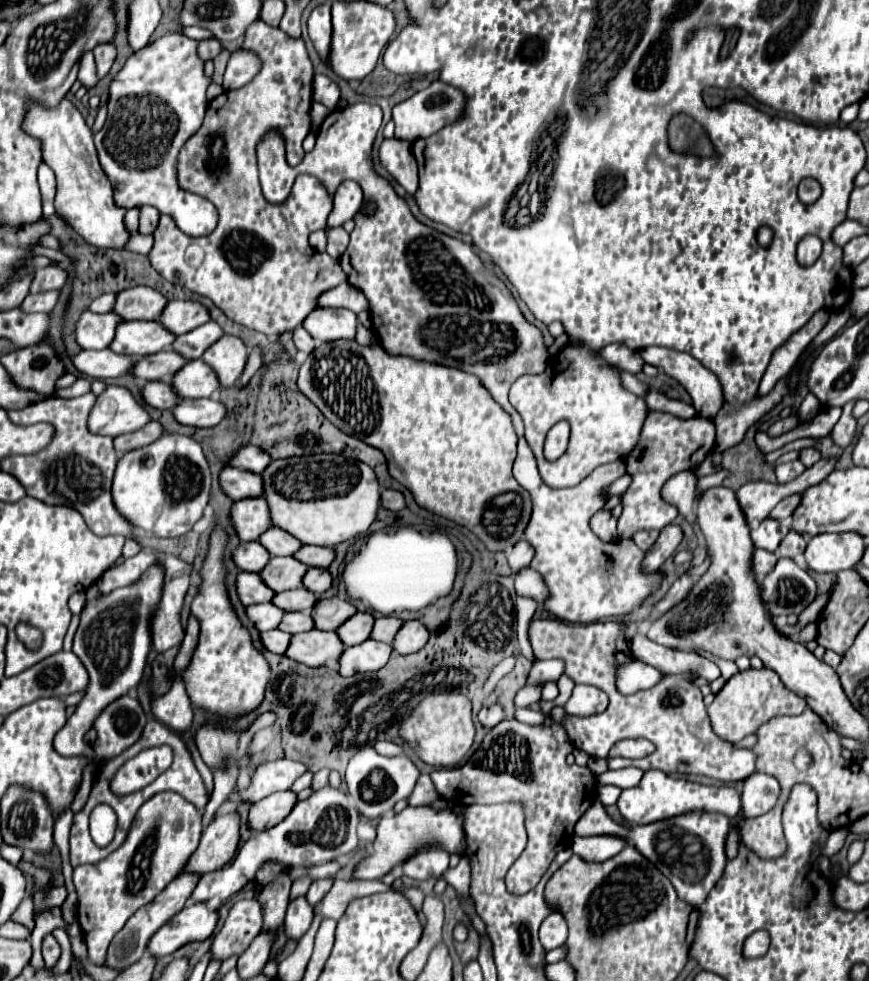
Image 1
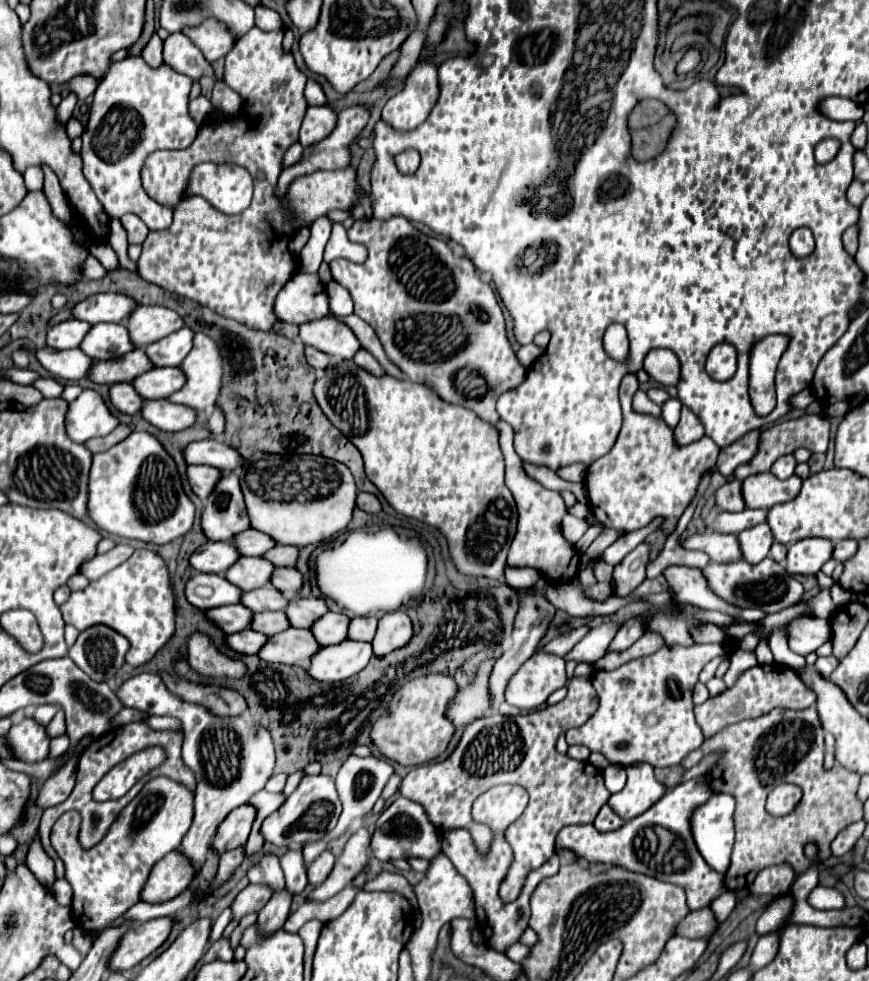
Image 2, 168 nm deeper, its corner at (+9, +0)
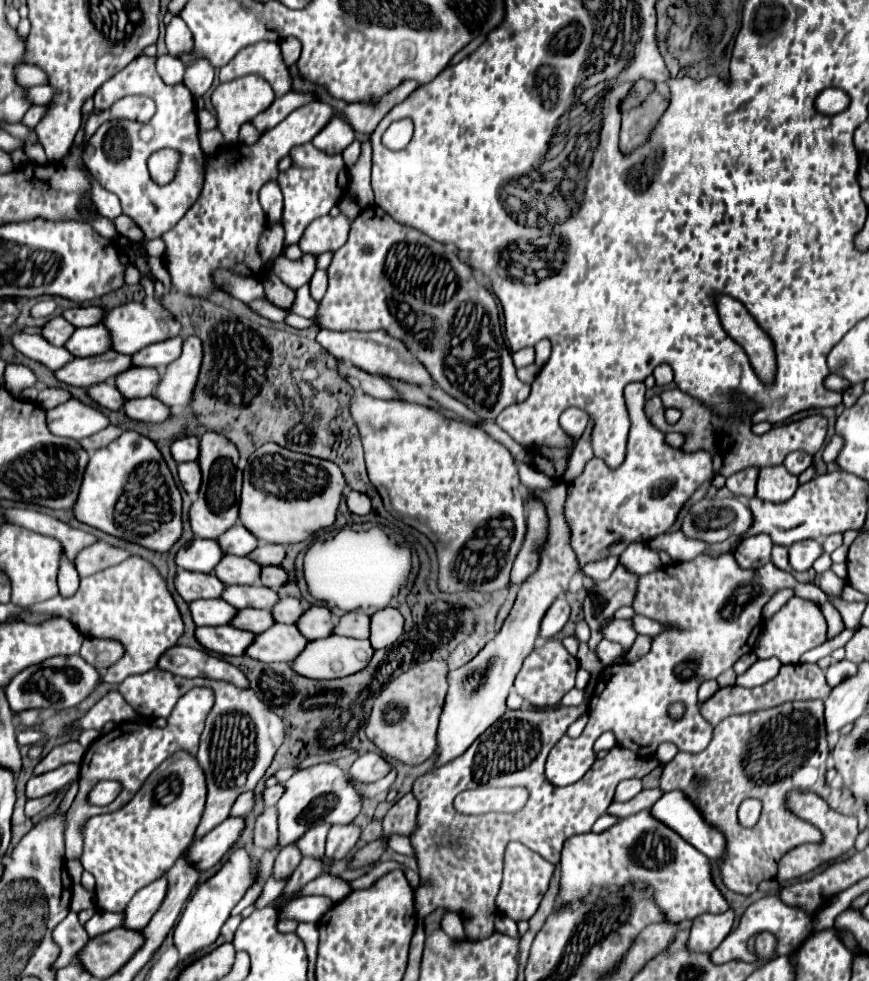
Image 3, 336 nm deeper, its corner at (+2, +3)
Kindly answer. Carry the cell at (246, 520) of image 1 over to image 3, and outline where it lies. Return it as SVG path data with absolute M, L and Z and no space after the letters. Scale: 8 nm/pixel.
M204 432L200 440L200 456L198 464L202 470L202 484L198 490L198 498L192 502L188 510L188 520L194 536L216 540L228 528L238 522L238 506L240 506L240 490L242 490L242 470L238 468L238 450L232 442L224 440L224 436L216 436L216 432Z

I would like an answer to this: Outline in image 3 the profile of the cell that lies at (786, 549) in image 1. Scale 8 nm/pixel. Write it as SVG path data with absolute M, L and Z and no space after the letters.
M774 546L772 548L772 564L778 566L780 570L788 570L788 548Z

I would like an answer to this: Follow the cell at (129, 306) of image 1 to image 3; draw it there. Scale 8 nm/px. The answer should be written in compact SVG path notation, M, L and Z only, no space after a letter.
M76 306L70 310L64 310L62 316L76 328L84 328L84 326L94 326L100 324L104 310L98 306Z

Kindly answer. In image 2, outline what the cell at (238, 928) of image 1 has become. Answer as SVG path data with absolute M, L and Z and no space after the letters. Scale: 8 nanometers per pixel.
M253 885L245 887L229 905L233 913L233 921L241 921L247 913L259 913L269 899L271 899L271 891L267 887L253 887Z

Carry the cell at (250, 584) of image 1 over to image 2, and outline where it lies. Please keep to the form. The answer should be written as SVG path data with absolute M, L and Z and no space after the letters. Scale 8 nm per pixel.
M197 573L189 579L185 587L187 601L199 609L213 609L221 605L241 603L243 591L229 583L223 575L211 575L211 573Z

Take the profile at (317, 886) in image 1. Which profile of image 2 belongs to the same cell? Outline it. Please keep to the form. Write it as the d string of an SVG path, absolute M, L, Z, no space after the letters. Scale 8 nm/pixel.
M329 851L321 853L321 855L315 859L315 863L309 867L309 873L307 873L309 885L311 885L311 887L319 887L319 885L329 877L333 865L335 865L335 857L333 857Z

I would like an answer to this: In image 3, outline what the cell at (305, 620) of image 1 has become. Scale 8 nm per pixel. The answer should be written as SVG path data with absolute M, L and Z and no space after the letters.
M244 608L240 610L232 622L230 622L234 628L240 628L240 630L248 630L252 634L260 634L264 630L268 630L274 620L272 620L272 614L268 610L254 610L254 608Z

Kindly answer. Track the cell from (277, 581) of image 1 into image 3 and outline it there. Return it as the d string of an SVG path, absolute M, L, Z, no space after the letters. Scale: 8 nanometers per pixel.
M224 556L216 564L214 574L226 586L228 584L254 584L260 578L260 566L252 564L252 560L244 556Z

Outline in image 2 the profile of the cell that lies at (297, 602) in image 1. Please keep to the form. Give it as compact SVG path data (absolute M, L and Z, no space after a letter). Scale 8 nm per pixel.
M269 585L255 591L247 591L241 603L249 607L251 611L261 613L261 611L285 611L289 605L289 599L281 591L277 591L273 585Z

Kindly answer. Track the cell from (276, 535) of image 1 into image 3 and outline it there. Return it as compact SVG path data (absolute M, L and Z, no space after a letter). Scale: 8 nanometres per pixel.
M234 524L218 538L218 544L224 554L248 556L258 546L258 540L242 524Z

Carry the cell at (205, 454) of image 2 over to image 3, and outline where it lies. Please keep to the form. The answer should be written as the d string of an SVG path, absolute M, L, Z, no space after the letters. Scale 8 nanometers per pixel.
M184 436L172 442L170 454L176 462L190 462L198 456L198 438L196 436Z

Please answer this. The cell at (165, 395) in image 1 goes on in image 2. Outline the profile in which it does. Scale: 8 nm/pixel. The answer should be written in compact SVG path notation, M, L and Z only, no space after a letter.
M115 383L115 385L111 385L111 403L119 411L135 415L145 405L145 399L135 391L135 387L131 383Z

